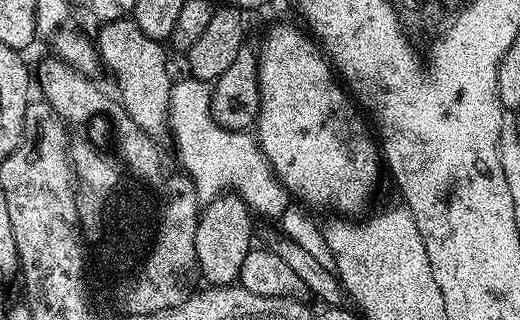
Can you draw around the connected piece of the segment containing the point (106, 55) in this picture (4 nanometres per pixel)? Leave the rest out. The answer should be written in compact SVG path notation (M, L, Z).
M135 19L105 21L99 26L100 34L95 34L94 44L99 60L116 76L116 89L120 92L119 104L142 127L142 131L160 135L168 129L168 112L174 76L168 70L168 57L164 54L165 46L150 39L142 32Z

